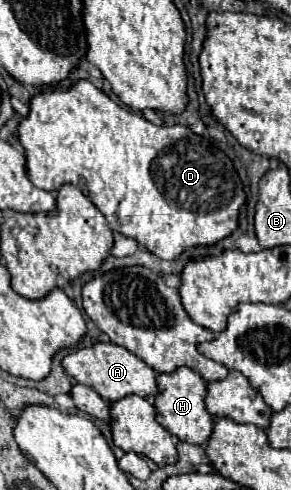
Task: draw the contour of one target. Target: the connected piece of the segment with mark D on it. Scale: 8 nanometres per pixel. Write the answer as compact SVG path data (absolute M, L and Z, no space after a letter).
M76 81L70 89L52 89L48 93L40 93L36 97L30 99L30 111L28 115L18 123L18 141L20 145L24 147L24 153L26 153L26 173L28 173L28 179L36 185L36 187L42 187L46 191L54 191L58 189L62 183L72 183L76 185L98 209L100 213L106 217L108 225L112 231L118 231L126 237L132 237L136 239L142 247L146 247L150 253L154 253L156 257L160 259L166 259L166 261L174 261L184 249L188 247L196 247L196 245L212 245L224 237L228 237L236 225L238 225L238 209L240 205L246 201L246 195L244 195L244 189L242 189L242 183L236 175L236 169L232 165L232 161L218 149L214 147L208 139L192 133L188 127L184 125L154 125L150 121L146 121L140 113L132 113L130 109L126 107L120 107L118 103L114 103L106 93L102 93L100 89L96 89L90 81Z

